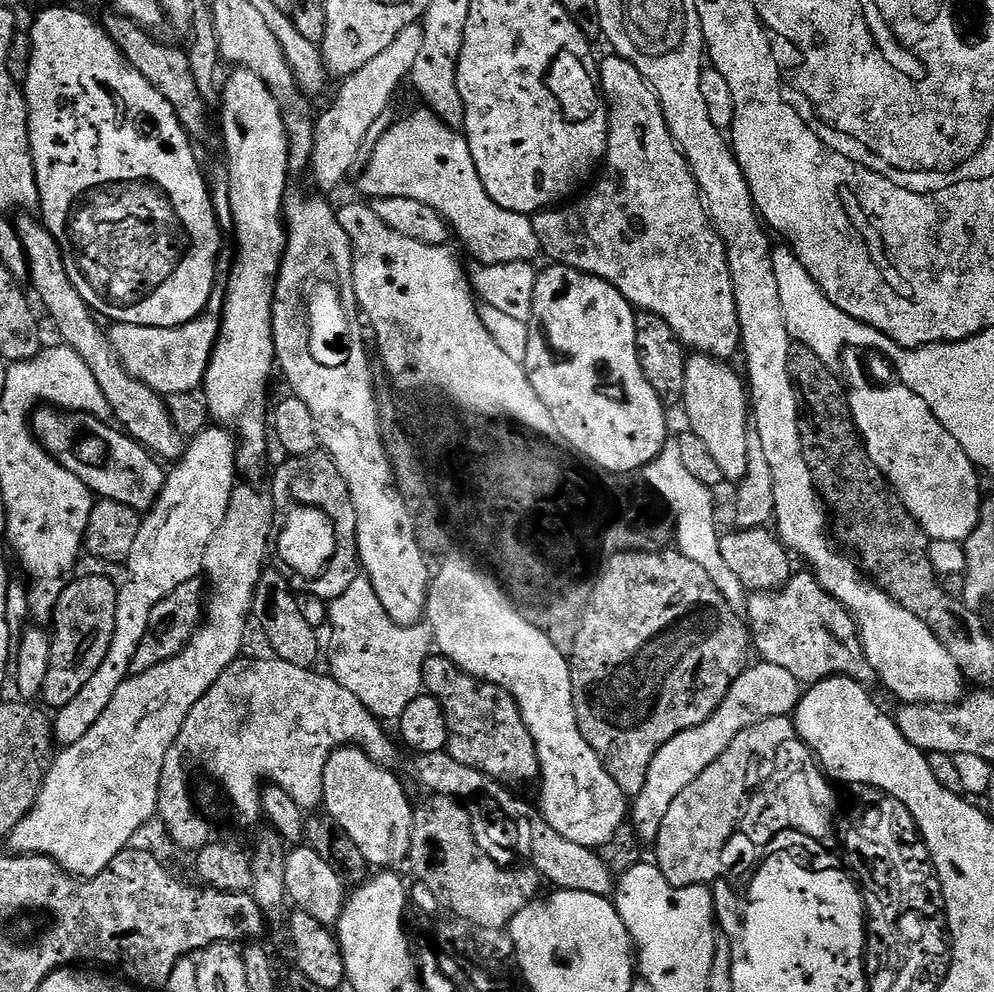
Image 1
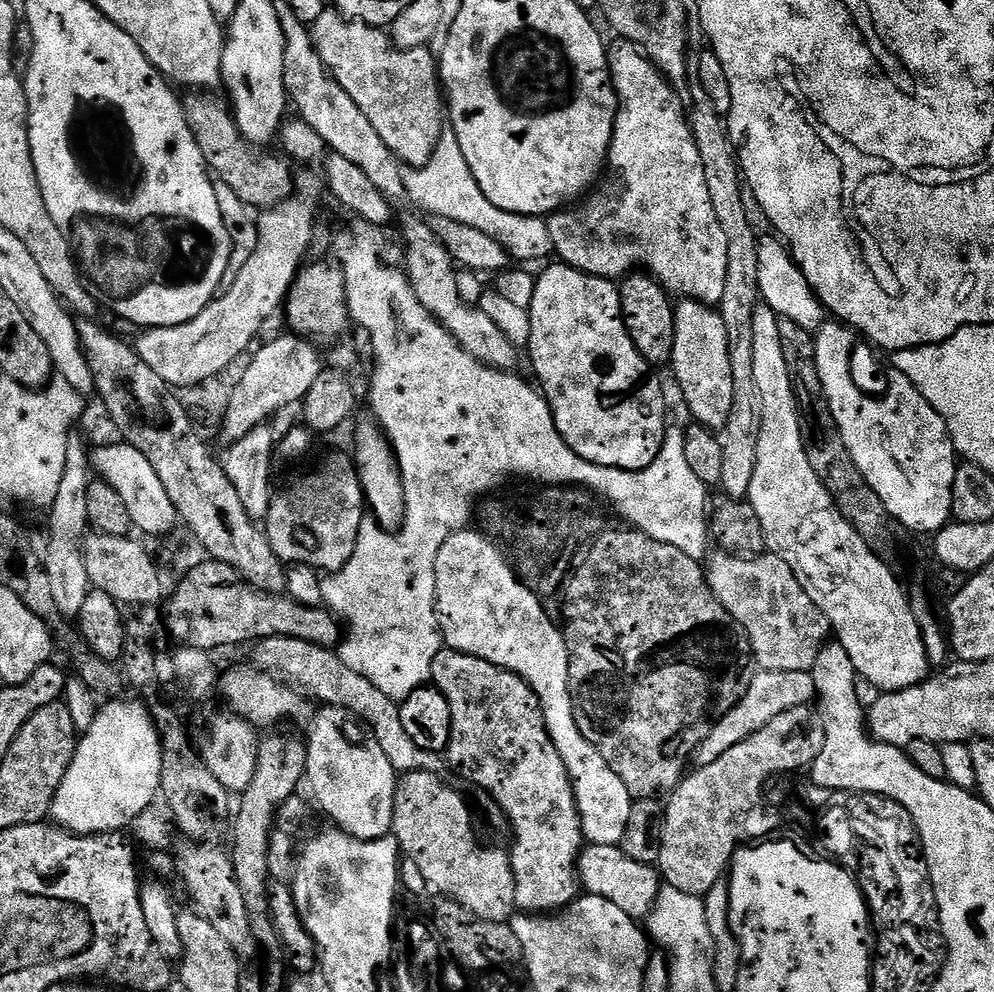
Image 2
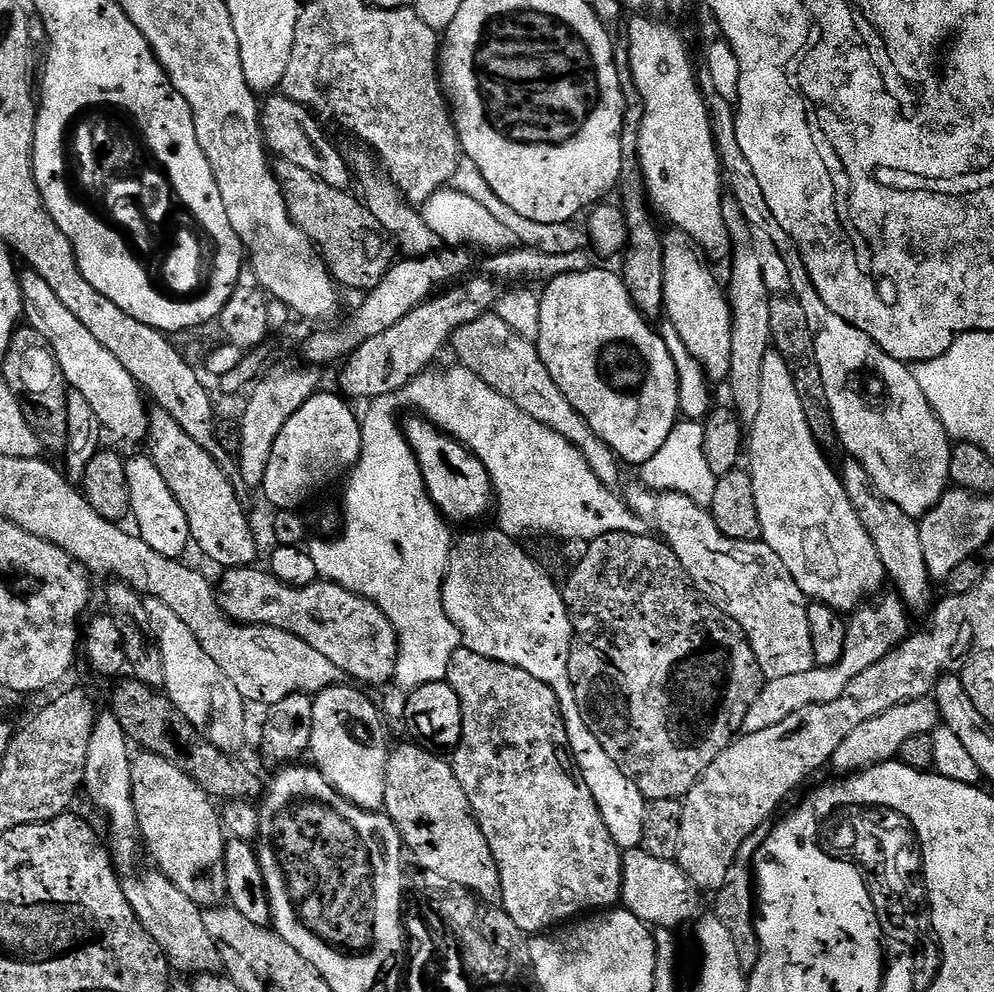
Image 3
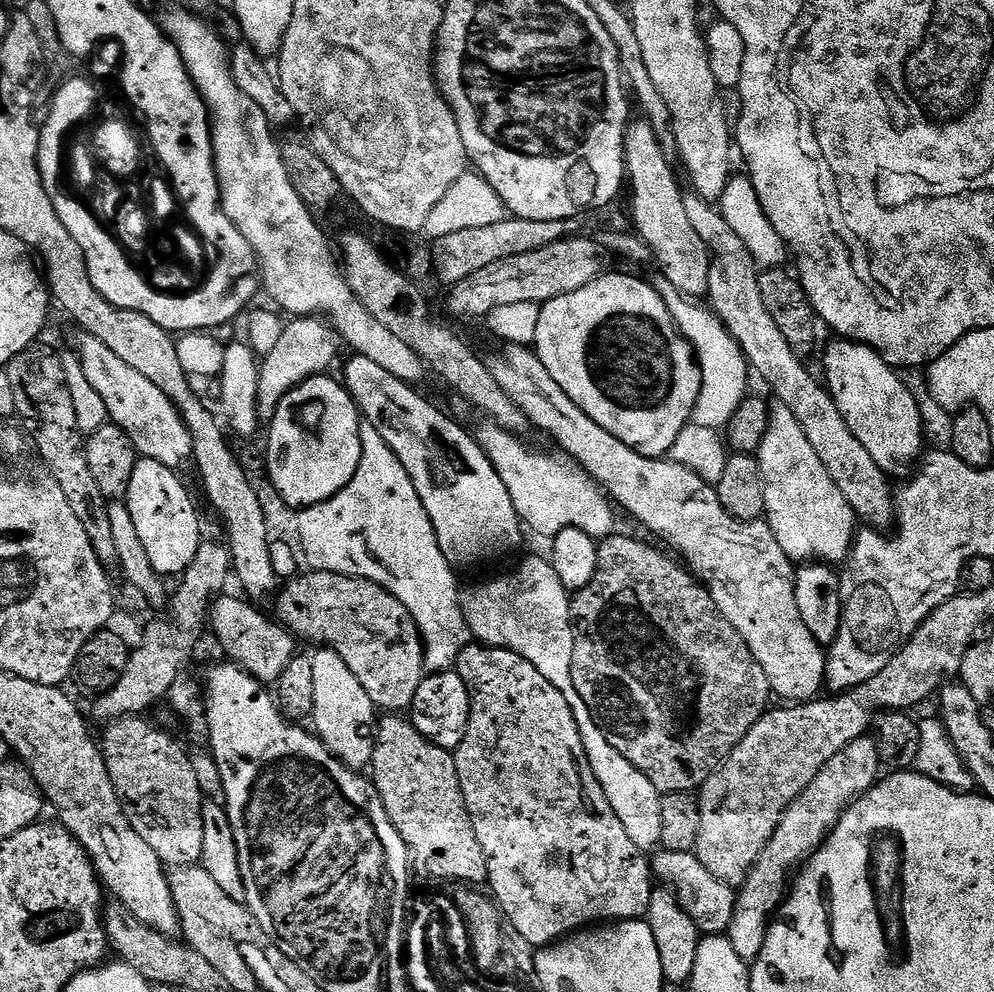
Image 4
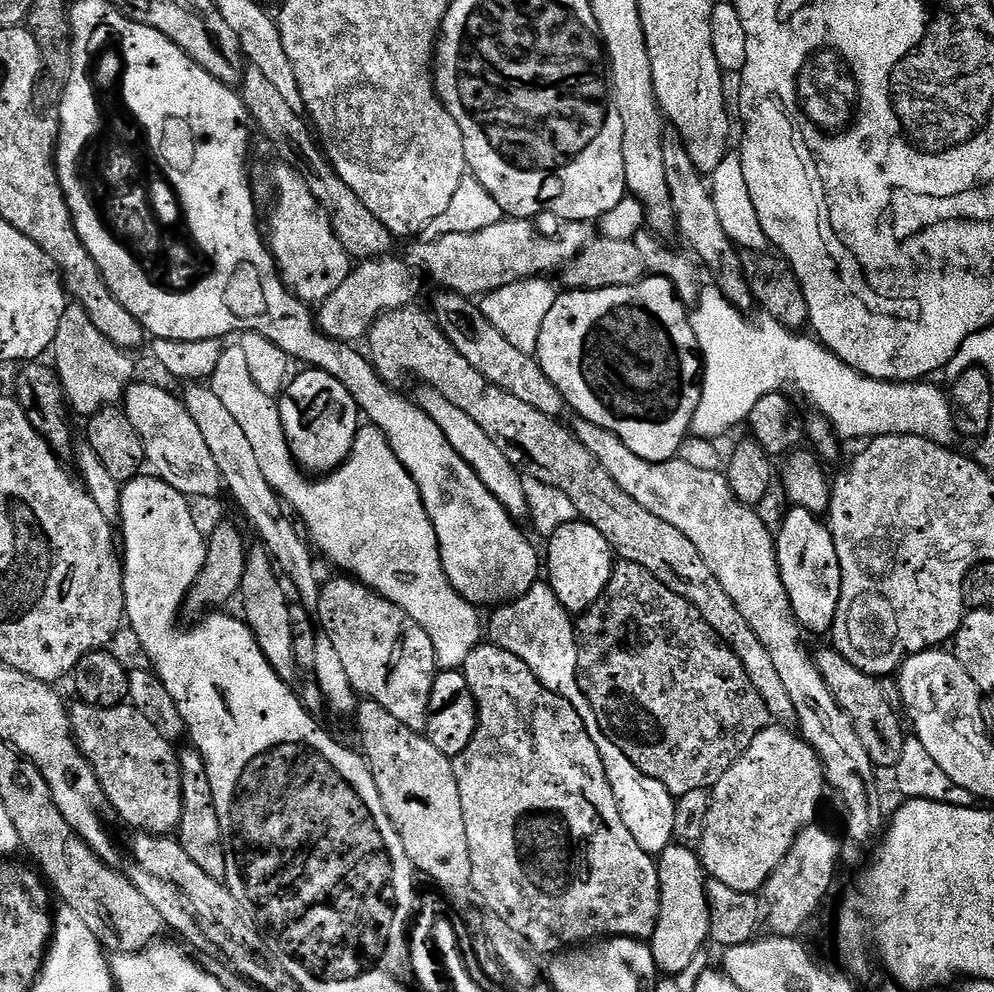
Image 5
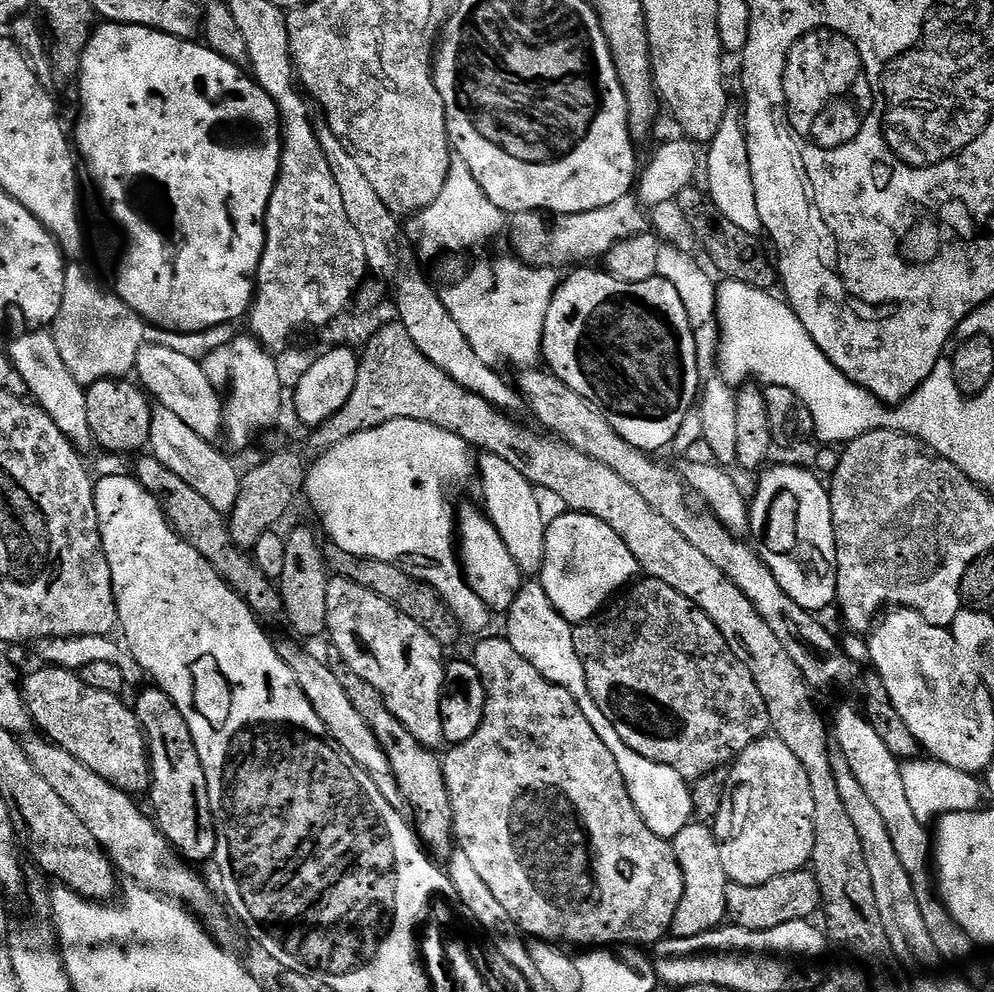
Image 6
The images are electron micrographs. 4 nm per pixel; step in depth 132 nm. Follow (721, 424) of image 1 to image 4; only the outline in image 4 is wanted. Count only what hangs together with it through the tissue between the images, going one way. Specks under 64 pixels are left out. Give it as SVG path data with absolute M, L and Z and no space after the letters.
M633 119L625 129L624 161L628 186L632 188L634 228L647 244L649 253L654 258L656 255L659 275L666 277L683 296L707 297L710 272L708 247L702 238L698 238L694 225L687 217L685 193L680 190L673 165L662 153L648 120Z

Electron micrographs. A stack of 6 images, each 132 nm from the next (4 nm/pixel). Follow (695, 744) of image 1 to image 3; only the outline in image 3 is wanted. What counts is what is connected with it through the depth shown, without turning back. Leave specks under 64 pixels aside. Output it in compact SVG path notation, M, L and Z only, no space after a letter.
M884 595L871 597L847 621L849 642L837 664L817 666L798 674L786 674L786 678L767 681L754 706L750 706L750 714L746 714L743 735L758 734L758 730L770 730L770 726L778 726L778 722L790 718L790 714L798 714L798 710L806 710L806 706L822 706L826 702L834 702L834 698L841 696L846 686L850 686L850 682L858 678L858 674L862 674L862 670L870 670L870 666L882 662L888 652L894 651L909 635L910 613L899 596Z

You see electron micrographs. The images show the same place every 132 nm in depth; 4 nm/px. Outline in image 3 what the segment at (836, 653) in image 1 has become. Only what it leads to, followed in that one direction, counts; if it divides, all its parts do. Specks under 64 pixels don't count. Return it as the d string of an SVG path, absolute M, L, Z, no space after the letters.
M637 482L622 492L622 499L631 512L641 516L645 525L657 528L665 544L670 545L678 562L686 570L686 574L694 582L694 586L714 606L718 606L746 634L750 646L754 650L754 658L758 658L758 666L765 681L774 678L786 678L786 674L798 674L817 667L814 658L814 642L810 642L810 618L808 617L809 599L803 590L794 582L790 570L786 570L786 562L770 550L770 546L755 540L754 542L738 542L728 540L722 530L714 522L711 511L677 492L653 492L643 483Z

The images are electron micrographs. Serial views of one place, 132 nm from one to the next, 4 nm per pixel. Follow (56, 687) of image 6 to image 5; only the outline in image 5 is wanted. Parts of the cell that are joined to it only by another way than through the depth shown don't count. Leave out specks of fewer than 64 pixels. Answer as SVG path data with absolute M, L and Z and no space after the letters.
M76 702L76 705L71 705L70 719L72 722L72 737L75 738L76 745L80 747L80 753L82 753L85 758L87 758L87 760L90 762L90 766L95 770L96 777L98 778L98 782L102 786L102 790L104 791L104 797L107 800L107 803L109 805L113 804L113 806L116 807L118 811L120 811L121 818L124 819L126 823L133 824L133 829L141 830L143 832L150 832L153 834L175 833L180 827L180 819L182 818L182 786L180 785L180 762L178 759L178 752L177 749L174 747L173 741L167 740L167 738L164 737L162 733L158 731L158 729L156 729L156 727L154 726L154 722L150 722L150 718L146 718L146 714L143 712L143 710L132 707L131 703L128 702L121 702L118 704L85 704L83 702Z

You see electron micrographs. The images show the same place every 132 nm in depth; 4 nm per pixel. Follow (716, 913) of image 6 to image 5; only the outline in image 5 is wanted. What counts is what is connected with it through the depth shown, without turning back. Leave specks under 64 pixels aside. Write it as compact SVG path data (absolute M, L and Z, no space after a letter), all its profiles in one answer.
M673 842L659 853L658 867L660 870L660 909L656 929L650 937L650 947L656 967L661 973L675 974L689 971L696 960L696 955L704 948L704 943L709 943L712 935L712 907L708 905L708 886L704 864L701 862L695 847L684 842Z

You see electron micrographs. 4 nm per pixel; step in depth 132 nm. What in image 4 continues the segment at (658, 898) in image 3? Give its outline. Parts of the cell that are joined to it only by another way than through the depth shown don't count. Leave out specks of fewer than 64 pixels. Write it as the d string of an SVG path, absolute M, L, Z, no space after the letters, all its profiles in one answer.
M660 850L651 857L650 863L653 877L661 885L670 889L672 895L686 910L686 914L690 914L690 918L701 933L709 936L727 933L730 922L734 918L737 889L730 887L726 882L718 882L718 878L714 878L714 874L710 874L706 866L702 866L695 851L666 852Z

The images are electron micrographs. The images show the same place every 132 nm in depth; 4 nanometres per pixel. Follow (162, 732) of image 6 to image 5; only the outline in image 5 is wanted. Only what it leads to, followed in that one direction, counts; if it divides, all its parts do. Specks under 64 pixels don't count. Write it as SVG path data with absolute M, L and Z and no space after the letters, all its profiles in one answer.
M194 746L180 748L180 785L182 786L182 818L178 829L181 846L194 858L197 866L202 866L210 878L223 881L226 877L226 854L224 853L225 836L218 822L218 810L214 806L214 794L210 790L210 778L202 754Z

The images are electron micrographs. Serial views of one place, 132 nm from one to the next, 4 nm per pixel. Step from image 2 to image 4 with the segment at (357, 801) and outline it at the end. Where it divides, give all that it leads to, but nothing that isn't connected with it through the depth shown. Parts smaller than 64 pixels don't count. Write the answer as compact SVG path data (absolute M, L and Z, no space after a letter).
M321 647L311 653L311 658L314 666L314 710L310 720L311 723L316 723L315 735L319 736L329 752L339 758L347 768L367 769L372 763L376 745L376 703L370 698L370 694L366 694L366 690L362 690L362 682L354 678L350 666L342 662L342 658L333 648Z

